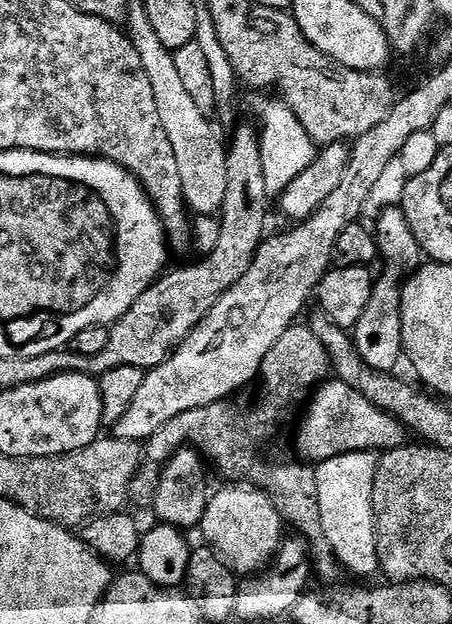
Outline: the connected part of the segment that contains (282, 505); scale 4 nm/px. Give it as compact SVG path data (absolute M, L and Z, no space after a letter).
M308 324L289 326L287 332L283 332L279 344L275 344L275 348L267 352L267 360L263 360L259 375L261 395L258 396L253 410L240 410L233 400L207 404L203 408L191 408L183 412L183 416L167 420L167 424L163 424L163 428L159 428L155 436L148 438L143 446L141 466L129 485L132 505L152 507L163 467L169 463L175 451L193 447L212 469L214 466L225 477L226 483L248 484L262 490L271 500L271 504L275 504L282 523L288 529L290 526L293 529L290 531L307 543L312 573L316 577L318 574L325 581L322 583L340 583L337 581L343 575L343 567L337 561L323 532L323 516L319 516L316 469L301 460L273 463L265 459L265 449L268 448L269 441L280 432L289 410L295 409L297 405L300 407L330 374L327 348L323 348L319 336L311 332Z

